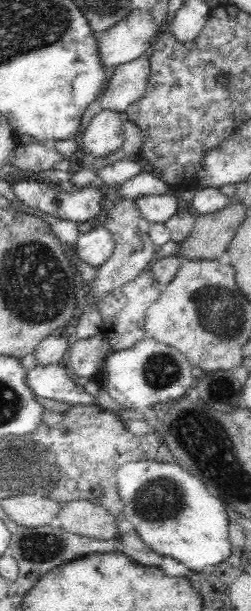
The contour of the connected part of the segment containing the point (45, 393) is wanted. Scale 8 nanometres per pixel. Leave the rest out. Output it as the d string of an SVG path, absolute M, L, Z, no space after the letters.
M59 362L27 370L25 382L37 397L56 399L73 406L98 405L96 396L91 397L83 386L73 382L69 369Z

